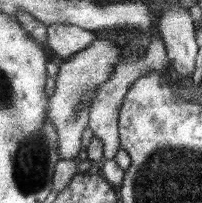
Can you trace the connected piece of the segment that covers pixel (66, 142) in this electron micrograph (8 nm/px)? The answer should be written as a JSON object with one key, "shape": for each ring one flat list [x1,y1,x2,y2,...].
{"shape":[[96,37,95,40,87,46,87,48,76,52,69,57,69,61,59,65,59,70,55,81,54,95,49,98,48,107,49,119,53,122,53,125,56,127,58,133,59,159,74,159,79,156,79,152,82,147,81,137,83,129,88,126,90,119,90,103,93,101,93,97,95,97,95,89,97,89,97,86,105,83,105,81,109,79,111,73,113,73,113,69,115,69,115,65,121,62,121,52,123,52,123,50,109,38]]}

